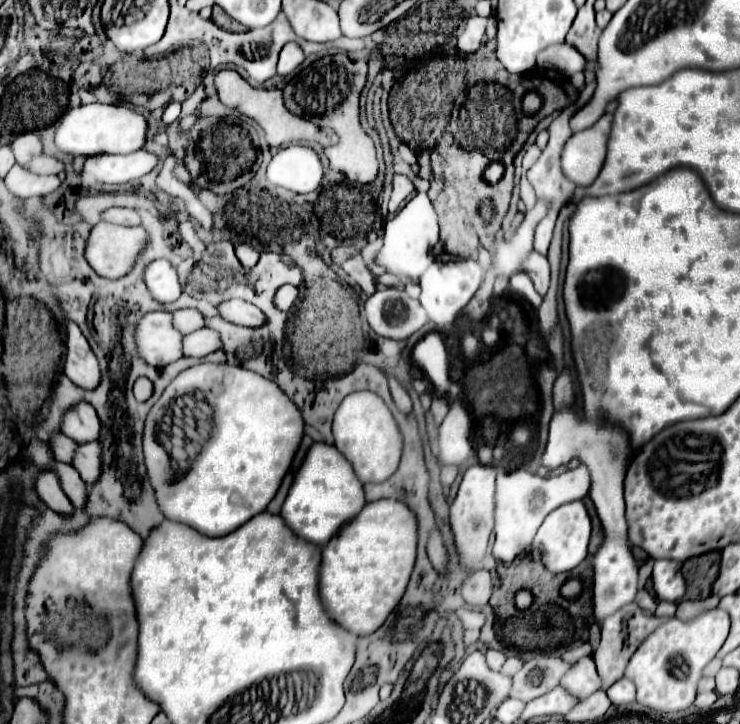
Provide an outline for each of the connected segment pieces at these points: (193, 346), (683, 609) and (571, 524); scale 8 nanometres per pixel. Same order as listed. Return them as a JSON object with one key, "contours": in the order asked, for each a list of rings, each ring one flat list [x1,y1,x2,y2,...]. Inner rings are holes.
{"contours":[[[200,328,184,336,182,340,182,354,192,358,202,358,210,352,220,350,220,336,212,328]],[[710,596,710,598,706,598,706,600,684,600,684,602,678,604,676,616,678,616,680,620,690,620,690,618,694,618,694,616,706,612,706,610,716,608,716,606,718,606,718,600,720,600,718,596]],[[580,500,570,502,570,504,562,504,560,508,552,510,536,534,536,544,540,544,544,568,552,574,560,574,560,572,568,572,568,570,576,568,588,554,590,530,592,530,590,516]]]}

